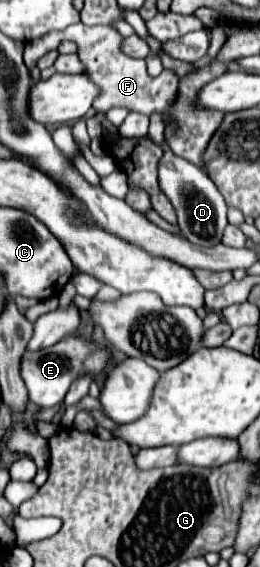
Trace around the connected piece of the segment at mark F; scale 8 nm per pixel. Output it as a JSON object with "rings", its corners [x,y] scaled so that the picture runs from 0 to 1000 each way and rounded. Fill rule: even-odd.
{"rings":[[[304,39],[304,42],[281,42],[250,53],[235,53],[235,56],[188,56],[188,63],[165,63],[158,71],[119,71],[96,78],[104,120],[127,120],[135,109],[165,95],[219,85],[242,71],[281,71],[296,81],[312,81],[304,102],[335,116],[327,131],[358,134],[358,141],[373,141],[373,148],[388,148],[388,169],[373,173],[373,183],[358,183],[365,198],[412,198],[427,190],[488,190],[496,198],[535,198],[573,208],[604,198],[635,222],[681,226],[681,215],[658,205],[650,190],[681,176],[685,134],[658,123],[635,122],[608,136],[573,134],[558,106],[512,106],[458,92],[458,78],[473,67],[435,46],[327,46]]]}

